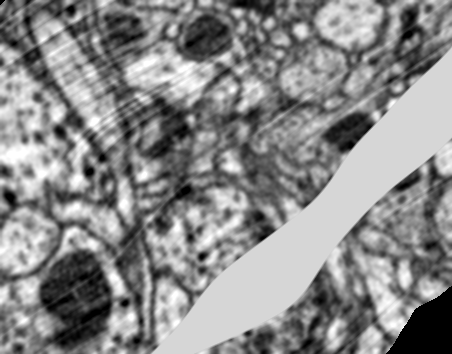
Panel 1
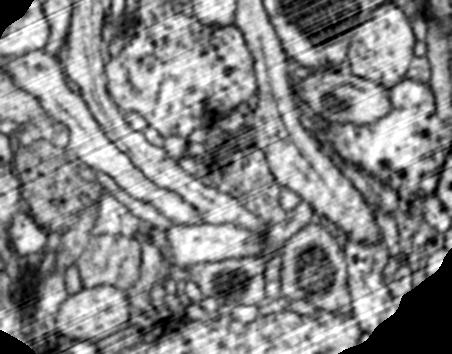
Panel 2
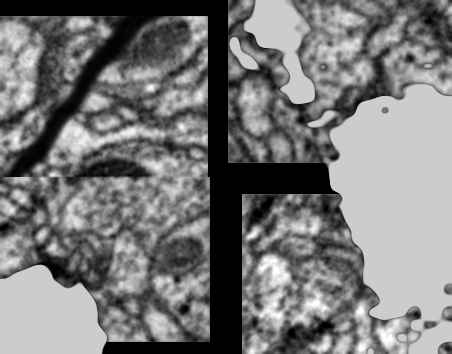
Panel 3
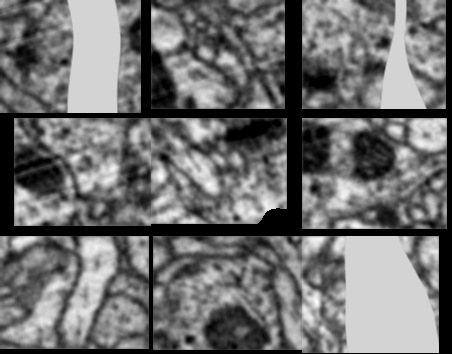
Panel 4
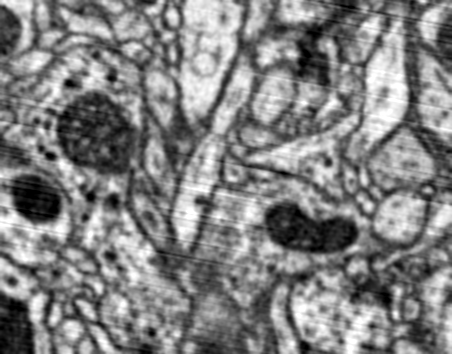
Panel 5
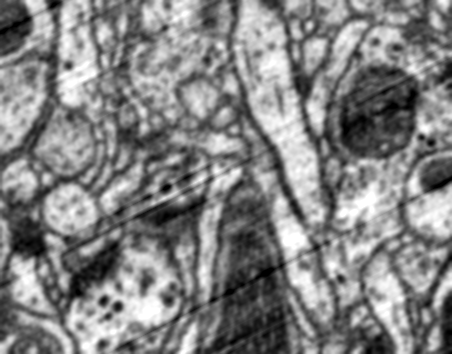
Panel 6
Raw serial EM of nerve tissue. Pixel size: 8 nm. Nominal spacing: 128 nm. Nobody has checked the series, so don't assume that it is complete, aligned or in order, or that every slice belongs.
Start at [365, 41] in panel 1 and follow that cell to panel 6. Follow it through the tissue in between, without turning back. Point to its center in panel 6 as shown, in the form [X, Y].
[69, 209]

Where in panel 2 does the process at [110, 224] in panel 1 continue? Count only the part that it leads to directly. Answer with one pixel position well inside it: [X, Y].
[338, 98]

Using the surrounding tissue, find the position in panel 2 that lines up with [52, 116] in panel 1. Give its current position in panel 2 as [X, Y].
[360, 167]

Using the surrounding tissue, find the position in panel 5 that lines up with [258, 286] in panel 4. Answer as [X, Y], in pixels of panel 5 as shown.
[130, 91]

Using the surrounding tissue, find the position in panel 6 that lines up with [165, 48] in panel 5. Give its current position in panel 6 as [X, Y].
[305, 35]

